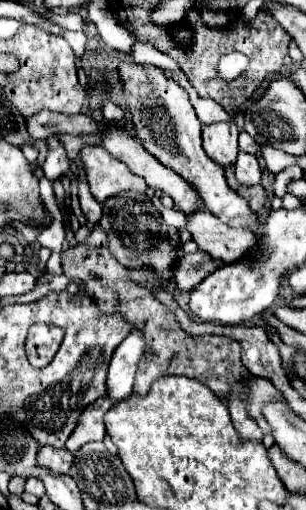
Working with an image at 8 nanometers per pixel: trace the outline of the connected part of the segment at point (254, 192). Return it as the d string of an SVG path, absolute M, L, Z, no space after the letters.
M225 168L225 178L227 178L227 184L237 192L241 194L243 198L249 200L249 206L253 210L261 210L263 204L265 204L265 188L259 184L259 186L243 186L235 180L235 170L233 168Z

